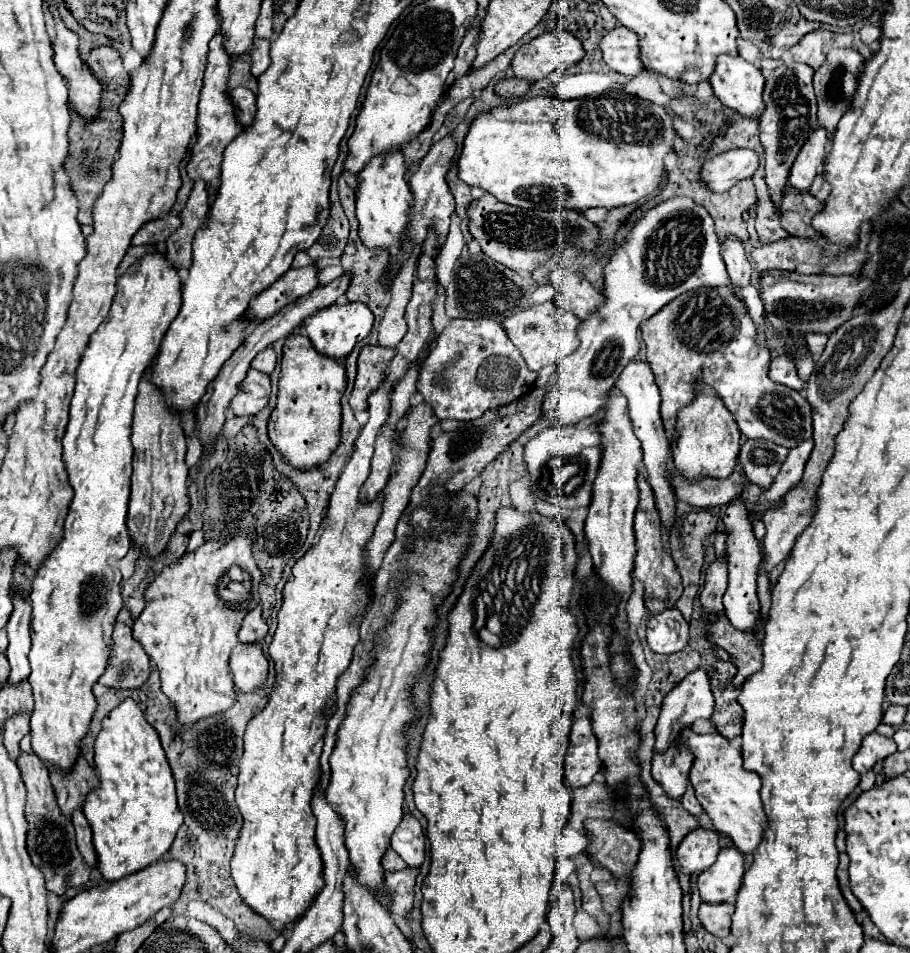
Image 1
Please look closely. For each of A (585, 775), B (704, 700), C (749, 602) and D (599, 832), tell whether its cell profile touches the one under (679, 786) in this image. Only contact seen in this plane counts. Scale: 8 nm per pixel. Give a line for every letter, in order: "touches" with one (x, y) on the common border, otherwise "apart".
A: apart
B: touches (668, 746)
C: apart
D: apart

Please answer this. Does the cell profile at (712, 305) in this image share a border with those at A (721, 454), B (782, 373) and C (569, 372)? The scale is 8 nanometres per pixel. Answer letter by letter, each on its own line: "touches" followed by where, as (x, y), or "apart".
A: touches (719, 397)
B: touches (776, 381)
C: touches (670, 302)

